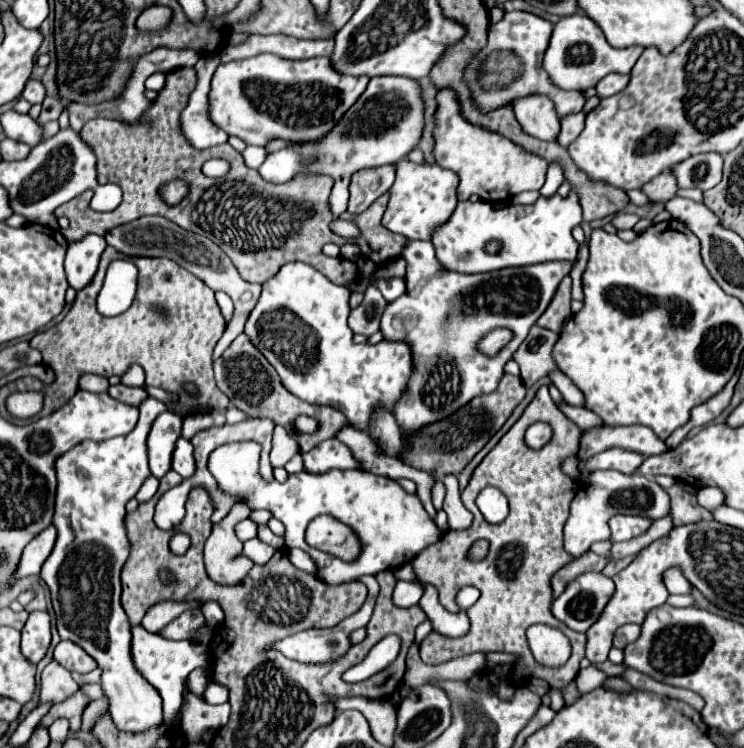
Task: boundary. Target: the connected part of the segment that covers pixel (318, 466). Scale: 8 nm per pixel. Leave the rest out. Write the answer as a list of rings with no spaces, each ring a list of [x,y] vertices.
[[[334,438],[321,442],[319,447],[311,449],[309,453],[303,453],[305,471],[311,473],[325,473],[329,469],[359,469],[359,463],[355,461],[352,452]]]

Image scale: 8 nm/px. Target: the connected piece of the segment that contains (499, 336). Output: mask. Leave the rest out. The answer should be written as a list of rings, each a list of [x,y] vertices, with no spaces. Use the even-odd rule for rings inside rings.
[[[497,329],[495,333],[489,333],[489,337],[485,337],[485,341],[481,341],[481,351],[483,353],[497,353],[497,349],[501,349],[501,345],[505,345],[505,341],[509,341],[511,333],[507,329]]]

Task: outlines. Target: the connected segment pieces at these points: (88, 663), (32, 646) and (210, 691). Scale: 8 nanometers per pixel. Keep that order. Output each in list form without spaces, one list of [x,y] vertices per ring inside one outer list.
[[[61,641],[55,647],[55,661],[61,663],[65,669],[77,671],[77,673],[89,673],[97,667],[97,663],[79,645],[71,641]]]
[[[31,611],[21,635],[23,635],[23,639],[21,639],[23,655],[29,661],[39,663],[45,657],[49,643],[51,643],[49,613],[47,611]]]
[[[209,683],[207,689],[205,689],[205,701],[211,703],[211,705],[217,705],[217,703],[225,703],[227,701],[227,689],[223,685],[217,685],[217,683]]]

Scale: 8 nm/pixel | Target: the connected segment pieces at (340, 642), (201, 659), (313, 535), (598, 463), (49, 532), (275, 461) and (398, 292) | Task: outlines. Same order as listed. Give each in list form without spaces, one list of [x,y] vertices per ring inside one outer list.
[[[365,575],[365,577],[359,577],[359,581],[367,587],[367,599],[365,603],[361,605],[361,609],[349,617],[345,617],[339,625],[331,627],[331,629],[307,629],[307,631],[299,631],[295,635],[289,635],[277,643],[273,643],[273,649],[283,653],[285,657],[289,659],[295,659],[295,661],[301,661],[301,663],[321,663],[321,661],[329,661],[329,659],[337,659],[341,655],[345,655],[345,651],[349,649],[349,639],[347,635],[359,627],[365,627],[371,619],[371,611],[373,611],[373,605],[375,605],[375,599],[377,599],[377,593],[379,593],[379,585],[375,581],[375,577],[371,575]]]
[[[133,625],[131,631],[133,631],[133,645],[131,645],[133,661],[135,661],[137,669],[141,671],[141,675],[161,693],[163,717],[167,721],[167,715],[177,715],[177,711],[181,707],[183,683],[189,677],[189,673],[195,667],[207,665],[205,645],[193,645],[191,641],[171,641],[171,639],[161,637],[161,635],[145,631],[141,625]]]
[[[330,515],[315,517],[307,527],[307,543],[321,551],[333,553],[343,561],[353,561],[359,556],[359,538],[347,525]]]
[[[609,449],[609,451],[597,453],[595,457],[586,461],[586,469],[589,473],[596,469],[615,469],[619,473],[633,475],[633,473],[637,473],[643,459],[645,457],[641,453],[633,453],[633,451],[625,451],[625,449]]]
[[[49,525],[47,529],[43,529],[27,547],[25,553],[21,557],[21,565],[17,569],[17,579],[27,577],[27,575],[39,575],[41,565],[45,563],[45,559],[49,557],[49,553],[53,551],[57,539],[57,529],[53,525]]]
[[[276,425],[272,437],[271,465],[283,467],[295,453],[299,453],[297,441],[293,437],[289,437],[285,428]]]
[[[383,279],[377,283],[385,301],[393,301],[405,293],[405,279]]]

